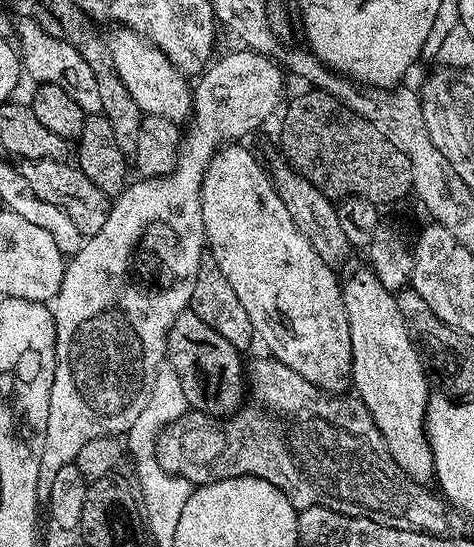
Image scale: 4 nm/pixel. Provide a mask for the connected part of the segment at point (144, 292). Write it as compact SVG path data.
M237 49L231 55L226 55L223 59L215 58L213 62L207 66L206 70L201 72L197 76L196 82L193 84L192 90L194 93L194 109L192 112L192 118L189 120L188 126L190 128L185 128L184 134L181 136L179 145L178 145L178 155L177 159L174 162L174 168L169 171L167 175L161 175L159 179L144 179L139 178L138 183L131 182L127 186L126 190L122 192L121 195L117 196L110 204L110 210L106 212L106 220L104 221L103 227L100 229L100 233L89 236L83 242L82 248L78 250L75 255L69 256L68 262L66 263L66 272L62 278L62 284L58 290L58 296L52 301L52 310L54 312L54 324L56 325L56 339L54 341L54 376L52 377L52 393L48 397L48 425L46 426L45 433L42 434L42 450L38 452L38 460L40 461L40 481L38 482L38 493L39 496L46 496L47 493L52 489L52 481L56 477L56 473L60 469L64 469L64 465L68 465L74 461L74 458L80 453L80 449L84 449L84 445L88 445L88 441L92 441L96 437L104 437L105 435L117 436L119 433L125 433L129 431L132 421L136 421L136 417L140 417L140 412L144 409L144 405L148 402L148 393L152 393L152 381L156 381L156 373L158 372L159 367L162 366L164 360L166 359L166 335L172 327L172 321L176 321L176 317L182 311L187 310L190 305L190 298L192 297L192 285L196 285L196 269L200 269L200 257L204 254L204 248L206 247L206 234L204 233L204 221L202 220L202 210L200 209L200 193L202 192L202 181L204 179L204 173L212 157L218 151L219 146L225 144L227 141L242 141L246 134L249 131L254 131L274 110L277 112L279 110L280 104L283 102L282 99L282 75L284 76L284 71L281 66L271 56L262 55L258 51L251 51L249 49Z

